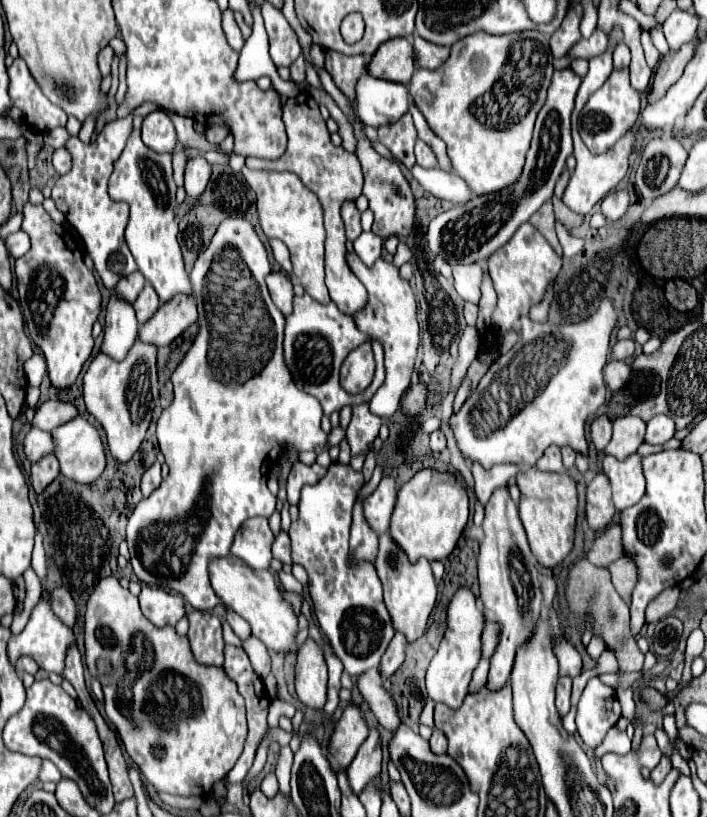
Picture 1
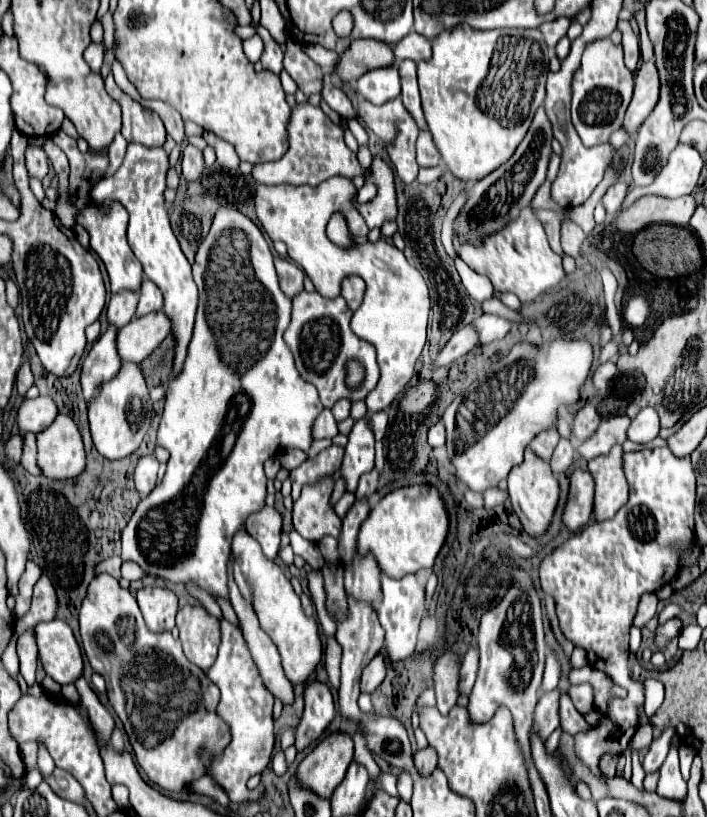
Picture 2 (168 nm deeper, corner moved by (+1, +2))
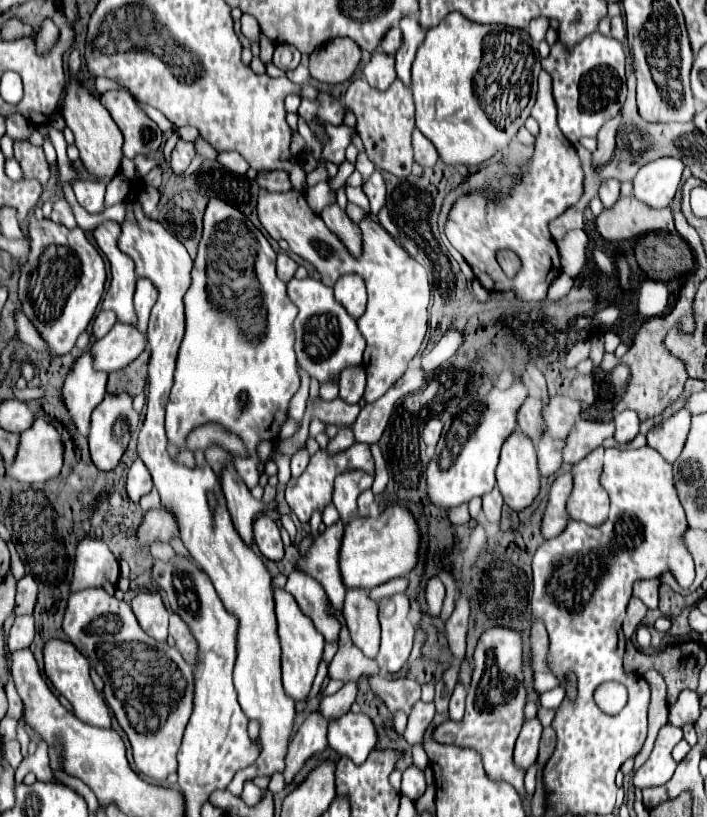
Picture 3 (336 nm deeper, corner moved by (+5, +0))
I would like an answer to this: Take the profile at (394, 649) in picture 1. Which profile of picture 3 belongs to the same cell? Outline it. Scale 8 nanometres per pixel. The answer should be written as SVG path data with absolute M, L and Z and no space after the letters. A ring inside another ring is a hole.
M345 683L335 695L331 697L323 697L321 703L319 703L319 713L331 721L331 719L339 719L341 715L345 715L351 707L351 703L355 701L355 695L357 695L357 683Z

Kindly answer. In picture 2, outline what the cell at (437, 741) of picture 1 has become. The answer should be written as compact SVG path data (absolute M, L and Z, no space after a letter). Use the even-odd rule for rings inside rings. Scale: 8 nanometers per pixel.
M431 747L419 749L415 753L415 761L417 761L417 769L421 769L421 773L429 775L437 767L437 751L433 751Z

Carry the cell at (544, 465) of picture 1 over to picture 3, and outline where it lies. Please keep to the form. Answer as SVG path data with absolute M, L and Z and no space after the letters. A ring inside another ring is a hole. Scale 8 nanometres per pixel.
M527 397L517 411L517 427L527 433L535 443L541 439L541 399Z

